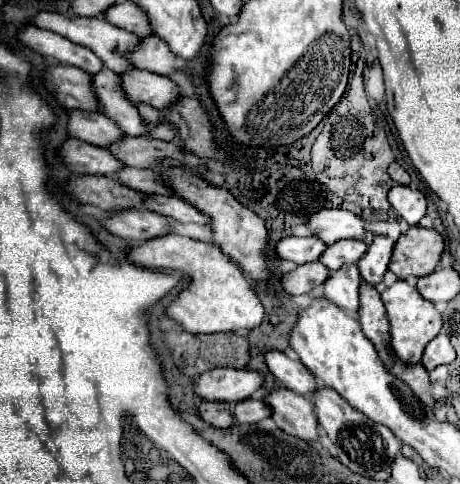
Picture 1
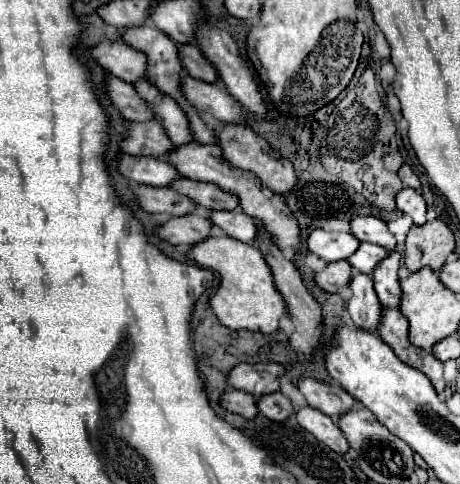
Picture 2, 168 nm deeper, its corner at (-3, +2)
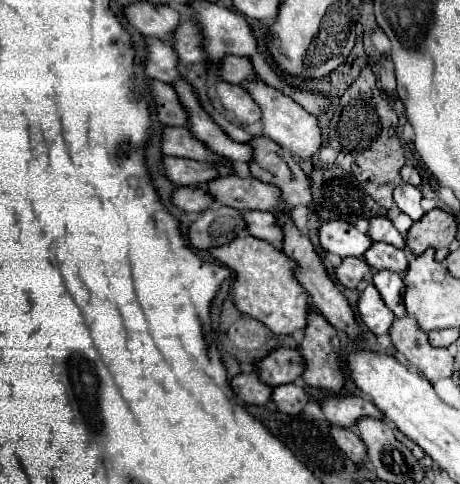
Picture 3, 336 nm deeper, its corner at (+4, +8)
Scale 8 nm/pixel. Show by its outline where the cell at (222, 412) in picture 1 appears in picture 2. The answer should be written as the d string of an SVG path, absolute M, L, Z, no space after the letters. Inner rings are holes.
M226 390L220 398L220 406L224 410L230 410L234 414L240 414L244 418L254 418L258 414L256 400L250 394L244 394L240 390Z

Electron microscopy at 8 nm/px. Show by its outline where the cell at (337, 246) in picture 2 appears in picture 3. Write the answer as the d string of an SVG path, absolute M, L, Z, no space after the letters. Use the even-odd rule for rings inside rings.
M345 220L325 222L319 230L319 240L327 252L339 254L341 258L347 256L361 258L373 244L367 234L361 234L353 224Z

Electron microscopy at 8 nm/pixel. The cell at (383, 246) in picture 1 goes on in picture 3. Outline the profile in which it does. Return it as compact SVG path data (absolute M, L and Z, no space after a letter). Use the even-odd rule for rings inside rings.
M381 270L373 274L373 284L377 286L383 302L387 304L387 308L397 316L405 316L405 304L403 304L403 296L401 296L401 276L389 270Z

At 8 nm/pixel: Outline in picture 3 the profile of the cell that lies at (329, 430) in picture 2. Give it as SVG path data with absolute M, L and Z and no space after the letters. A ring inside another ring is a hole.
M331 426L331 436L333 436L335 444L337 444L355 464L365 464L365 462L367 462L365 444L363 444L363 440L361 440L353 430L345 430L345 428Z

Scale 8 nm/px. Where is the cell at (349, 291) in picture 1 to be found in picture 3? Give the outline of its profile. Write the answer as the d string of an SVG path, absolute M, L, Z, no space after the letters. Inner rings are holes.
M369 284L363 292L361 292L361 298L359 298L359 314L363 318L363 322L367 324L367 328L373 332L373 334L387 334L393 320L395 320L395 314L389 312L389 308L385 306L385 302L381 300L377 288L373 284Z

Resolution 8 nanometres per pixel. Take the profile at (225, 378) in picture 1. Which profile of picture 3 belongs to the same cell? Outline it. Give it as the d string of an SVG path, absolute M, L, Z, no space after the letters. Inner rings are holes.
M277 348L257 368L261 380L275 388L295 382L305 372L305 360L297 348Z

